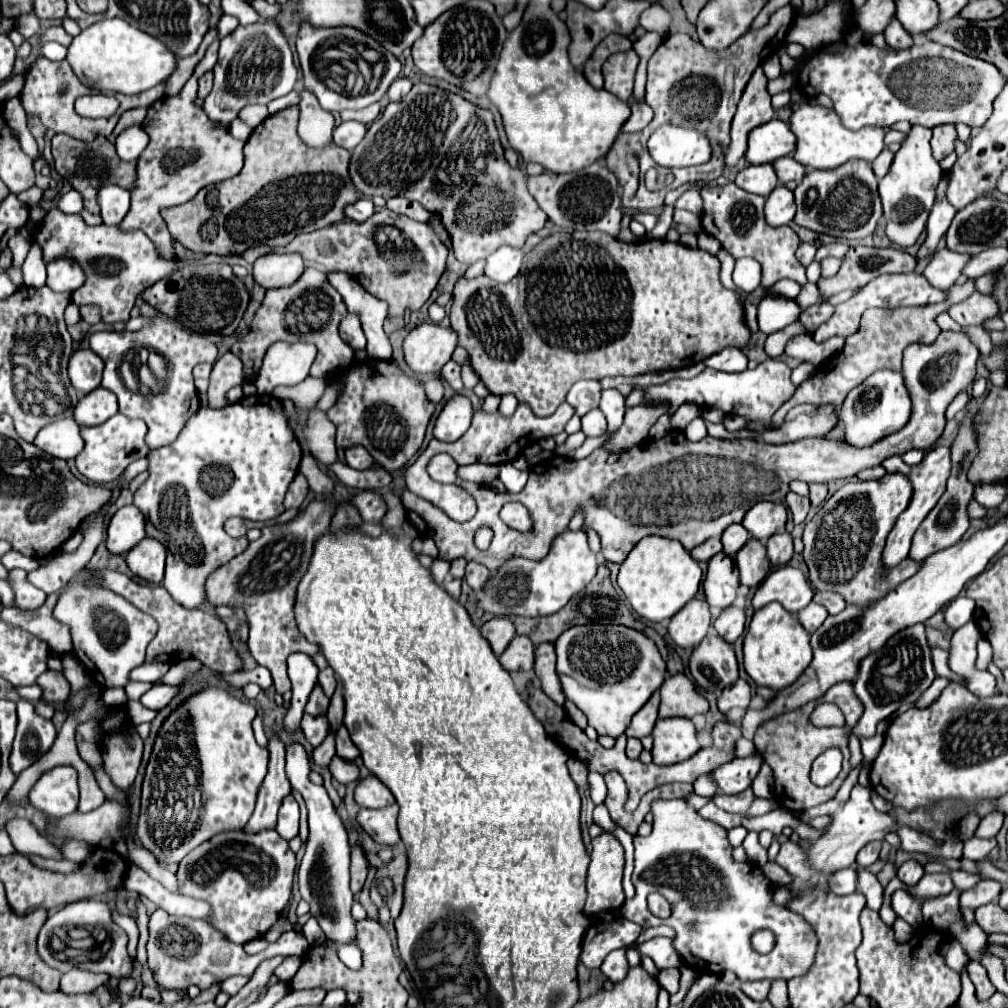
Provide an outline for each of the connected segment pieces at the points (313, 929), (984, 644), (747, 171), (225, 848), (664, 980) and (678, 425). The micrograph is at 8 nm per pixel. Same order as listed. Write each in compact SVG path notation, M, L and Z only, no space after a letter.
M313 917L303 925L303 935L307 937L309 943L323 943L323 941L325 941L325 935L321 933L319 923L317 923Z
M982 637L977 643L976 667L977 667L977 663L979 663L979 665L987 665L988 668L992 660L993 660L992 647L989 641L987 641L985 637Z
M765 163L765 165L749 165L743 171L739 171L735 177L735 185L749 193L767 197L779 185L779 181L773 171L773 165Z
M227 831L211 837L209 841L195 847L177 869L179 893L207 901L211 905L211 921L207 921L213 929L223 933L233 943L249 943L257 939L257 935L267 933L269 927L281 917L283 907L291 895L291 883L295 873L295 853L289 849L289 843L279 837L277 831L261 831L257 835L247 835L243 831Z
M665 969L657 975L659 983L669 991L669 993L677 993L679 991L679 969Z
M687 403L687 405L681 405L675 413L673 413L673 417L671 417L671 427L673 429L685 429L685 425L687 423L691 423L695 417L699 417L701 415L701 409L697 407L697 405L691 405L691 403Z

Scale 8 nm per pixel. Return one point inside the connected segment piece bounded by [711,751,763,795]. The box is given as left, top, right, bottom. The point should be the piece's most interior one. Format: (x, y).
(736, 776)

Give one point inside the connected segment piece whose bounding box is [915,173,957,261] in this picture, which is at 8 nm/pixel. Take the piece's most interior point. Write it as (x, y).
(942, 212)

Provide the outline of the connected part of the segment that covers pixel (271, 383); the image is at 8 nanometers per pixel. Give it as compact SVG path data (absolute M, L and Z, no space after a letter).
M273 343L265 357L259 377L255 381L259 395L271 395L279 385L297 385L309 375L309 367L315 361L317 349L311 343Z

